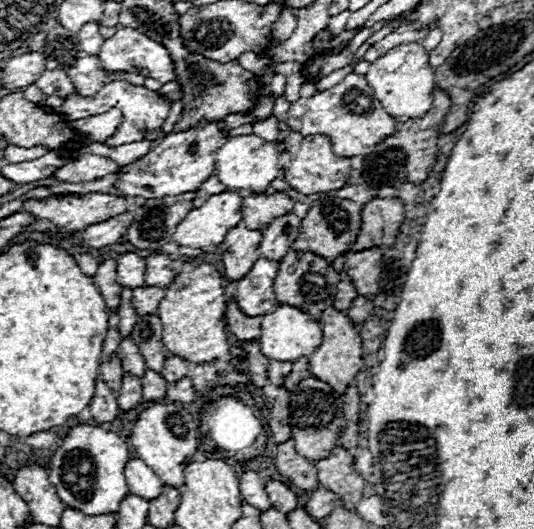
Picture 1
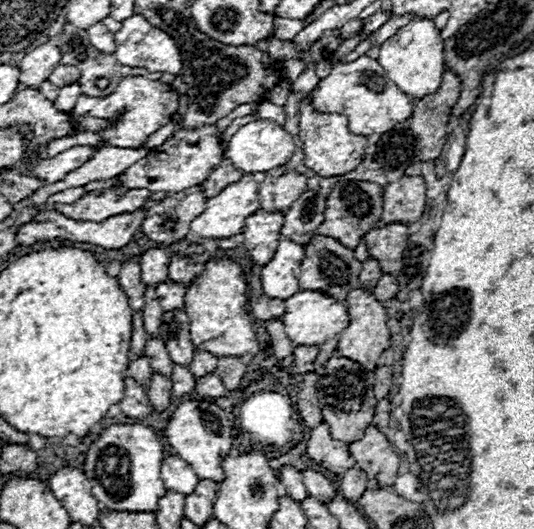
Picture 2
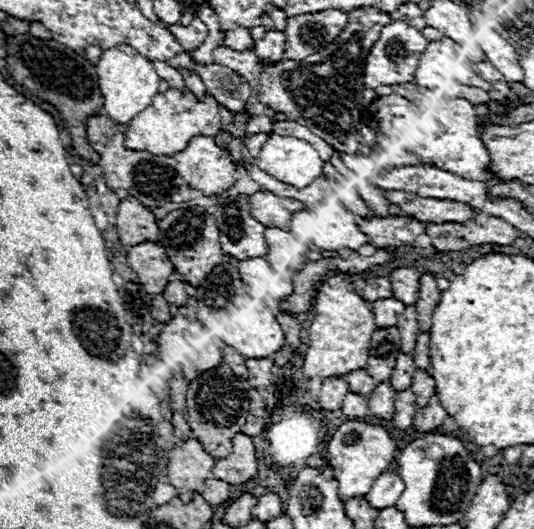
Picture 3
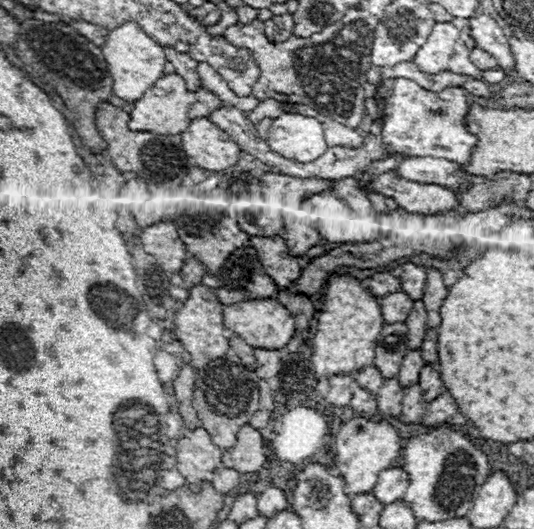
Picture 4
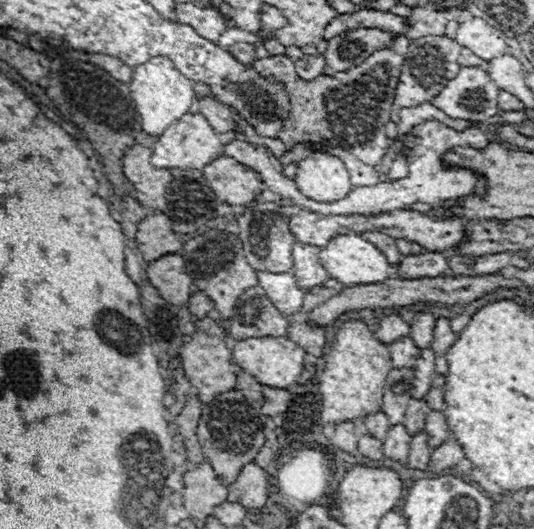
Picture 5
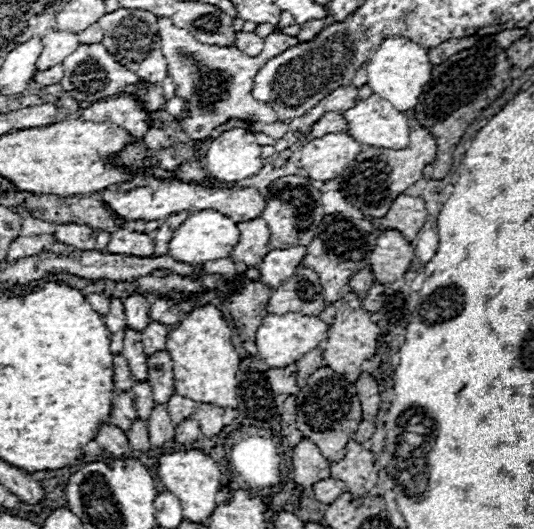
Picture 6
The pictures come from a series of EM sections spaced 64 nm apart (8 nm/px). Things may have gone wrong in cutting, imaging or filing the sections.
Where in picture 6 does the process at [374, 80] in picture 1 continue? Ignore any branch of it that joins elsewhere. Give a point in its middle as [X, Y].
[397, 73]

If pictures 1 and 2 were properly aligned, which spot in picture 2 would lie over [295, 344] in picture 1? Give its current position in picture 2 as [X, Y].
[320, 327]

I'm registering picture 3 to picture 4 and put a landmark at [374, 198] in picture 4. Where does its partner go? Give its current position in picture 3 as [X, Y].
[377, 209]

